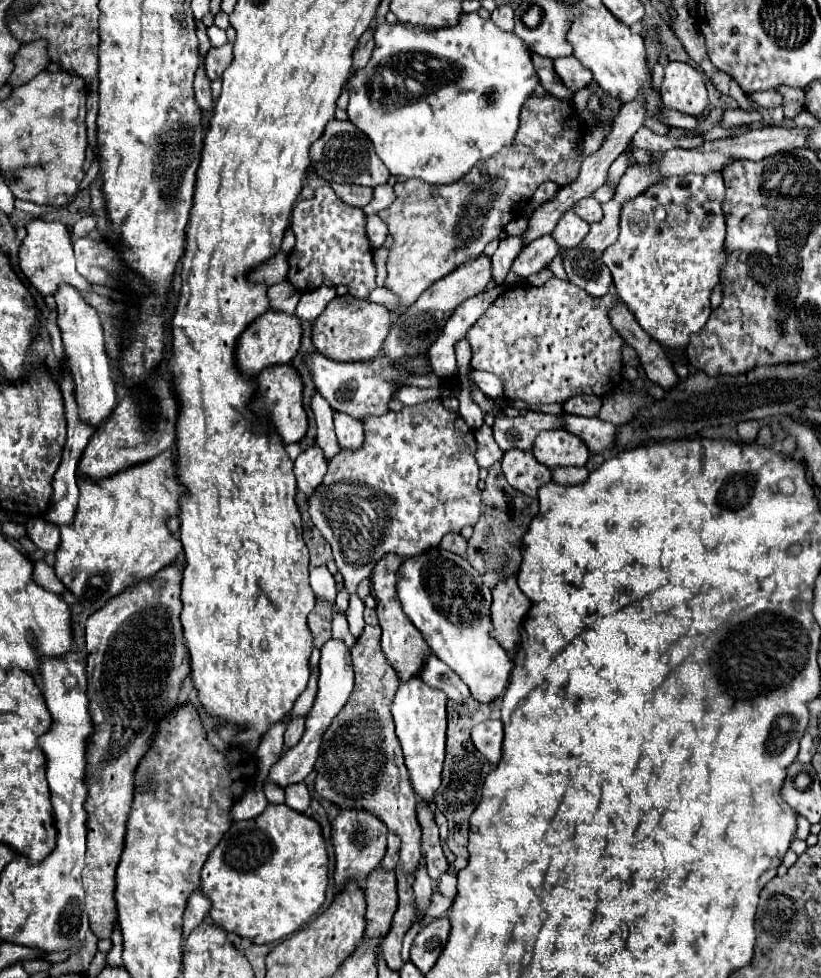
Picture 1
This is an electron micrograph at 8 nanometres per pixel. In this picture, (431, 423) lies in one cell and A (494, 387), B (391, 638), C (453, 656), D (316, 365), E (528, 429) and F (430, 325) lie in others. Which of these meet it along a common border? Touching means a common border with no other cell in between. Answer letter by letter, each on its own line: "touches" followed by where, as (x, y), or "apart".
A: apart
B: touches (383, 556)
C: touches (422, 552)
D: touches (376, 415)
E: apart
F: apart

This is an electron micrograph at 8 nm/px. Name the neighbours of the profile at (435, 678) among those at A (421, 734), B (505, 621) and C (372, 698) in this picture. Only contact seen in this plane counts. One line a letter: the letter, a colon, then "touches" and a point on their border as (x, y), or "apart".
A: touches (433, 686)
B: apart
C: apart

